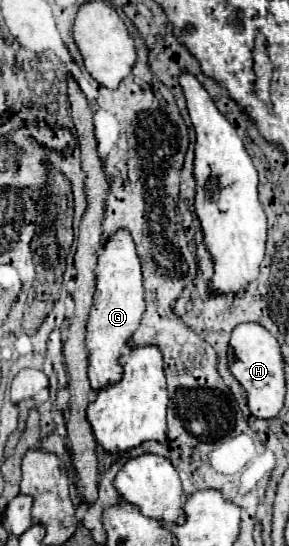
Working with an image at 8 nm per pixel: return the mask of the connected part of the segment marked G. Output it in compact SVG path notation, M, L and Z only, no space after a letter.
M118 231L106 241L104 253L98 257L94 303L86 325L88 379L94 391L120 381L122 367L118 365L118 359L126 351L128 339L138 329L142 313L144 313L144 285L142 285L140 259L130 233Z

